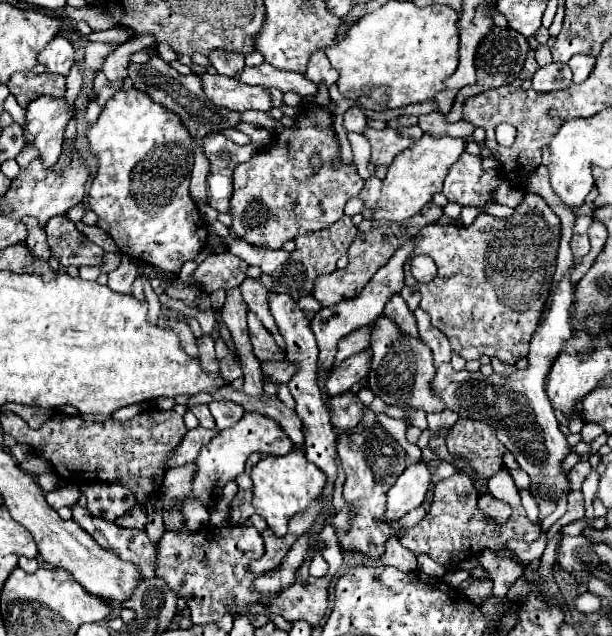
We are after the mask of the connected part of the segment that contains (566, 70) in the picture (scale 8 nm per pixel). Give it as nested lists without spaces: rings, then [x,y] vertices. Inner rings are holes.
[[[551,63],[545,65],[541,69],[535,71],[533,75],[533,89],[541,91],[541,93],[549,93],[549,91],[559,91],[559,89],[567,89],[571,85],[571,67],[567,63]]]

